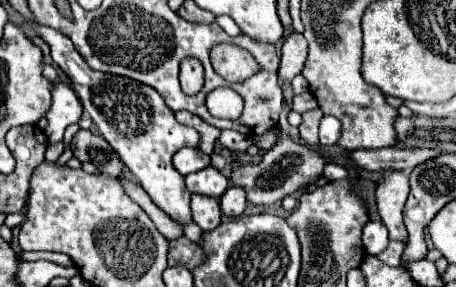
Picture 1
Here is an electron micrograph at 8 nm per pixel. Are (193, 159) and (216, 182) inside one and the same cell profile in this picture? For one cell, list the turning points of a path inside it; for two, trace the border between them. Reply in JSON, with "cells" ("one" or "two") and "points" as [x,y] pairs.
{"cells":"two","points":[[185,177],[188,174],[191,174],[192,172],[197,172],[198,170],[203,170],[204,168],[211,166]]}

